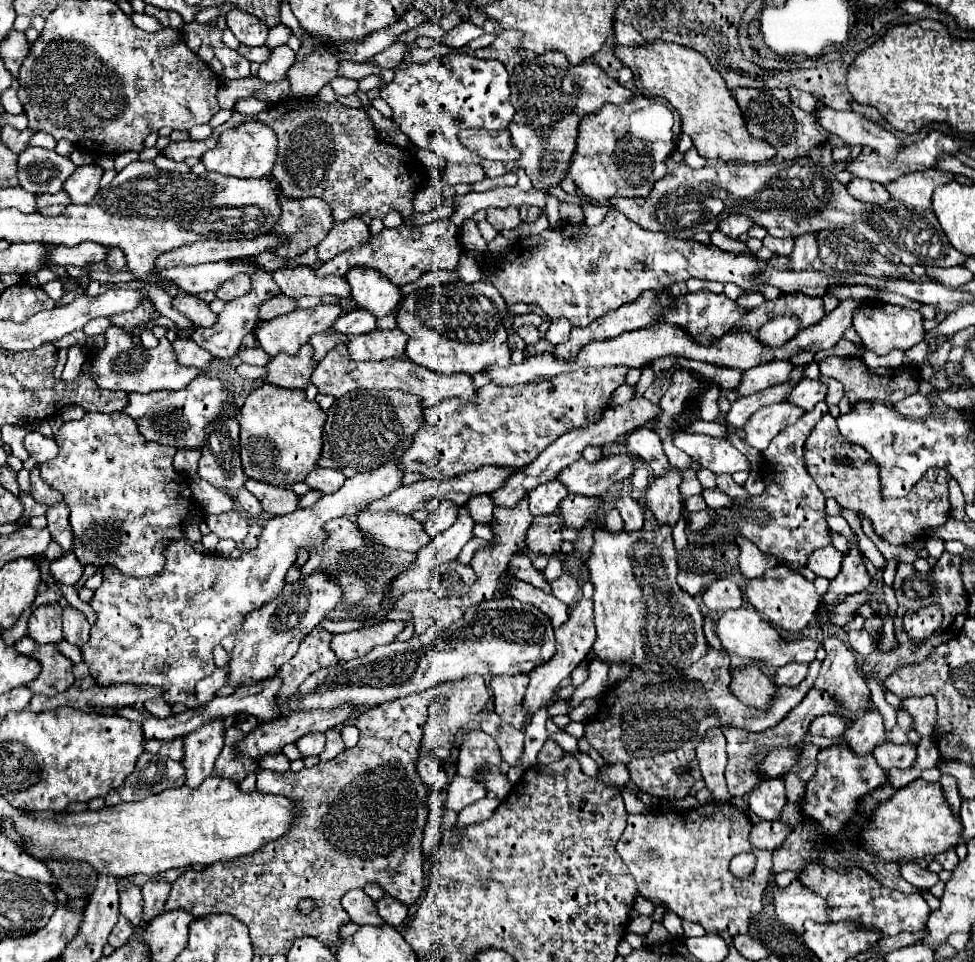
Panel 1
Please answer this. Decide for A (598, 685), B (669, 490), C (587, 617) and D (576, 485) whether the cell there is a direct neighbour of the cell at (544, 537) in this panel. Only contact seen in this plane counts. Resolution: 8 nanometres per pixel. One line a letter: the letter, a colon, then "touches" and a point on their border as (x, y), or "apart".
A: apart
B: apart
C: apart
D: apart

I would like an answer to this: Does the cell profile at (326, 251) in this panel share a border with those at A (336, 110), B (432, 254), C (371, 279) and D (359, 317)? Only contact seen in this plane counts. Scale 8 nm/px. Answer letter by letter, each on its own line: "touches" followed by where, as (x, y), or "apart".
A: touches (347, 219)
B: touches (348, 249)
C: apart
D: apart

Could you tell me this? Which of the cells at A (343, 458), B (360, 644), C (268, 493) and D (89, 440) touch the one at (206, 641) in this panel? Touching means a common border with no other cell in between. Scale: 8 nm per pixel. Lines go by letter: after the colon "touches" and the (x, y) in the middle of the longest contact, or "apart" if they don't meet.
A: touches (372, 469)
B: apart
C: touches (285, 513)
D: touches (145, 577)

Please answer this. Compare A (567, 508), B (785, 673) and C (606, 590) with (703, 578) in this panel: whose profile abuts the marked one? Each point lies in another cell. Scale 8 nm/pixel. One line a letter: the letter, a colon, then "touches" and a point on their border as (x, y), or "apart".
A: apart
B: apart
C: touches (683, 589)

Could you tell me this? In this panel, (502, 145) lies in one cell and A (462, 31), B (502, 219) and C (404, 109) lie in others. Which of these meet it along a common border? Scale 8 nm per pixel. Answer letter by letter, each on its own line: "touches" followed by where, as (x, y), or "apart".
A: apart
B: apart
C: touches (476, 128)

